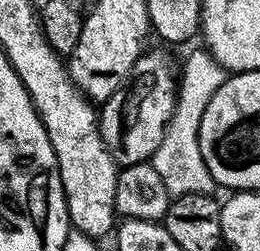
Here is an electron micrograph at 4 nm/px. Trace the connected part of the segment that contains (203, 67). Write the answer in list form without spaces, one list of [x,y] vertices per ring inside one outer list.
[[[199,47],[184,61],[184,66],[178,69],[178,88],[176,91],[176,106],[172,112],[170,123],[166,127],[166,135],[162,135],[162,143],[158,143],[158,151],[150,158],[154,171],[166,183],[166,191],[173,197],[181,197],[187,193],[215,194],[218,186],[213,177],[201,175],[192,177],[192,157],[194,161],[194,146],[196,145],[196,129],[200,126],[202,111],[206,111],[206,103],[218,91],[224,81],[226,70],[212,58],[207,48]]]

